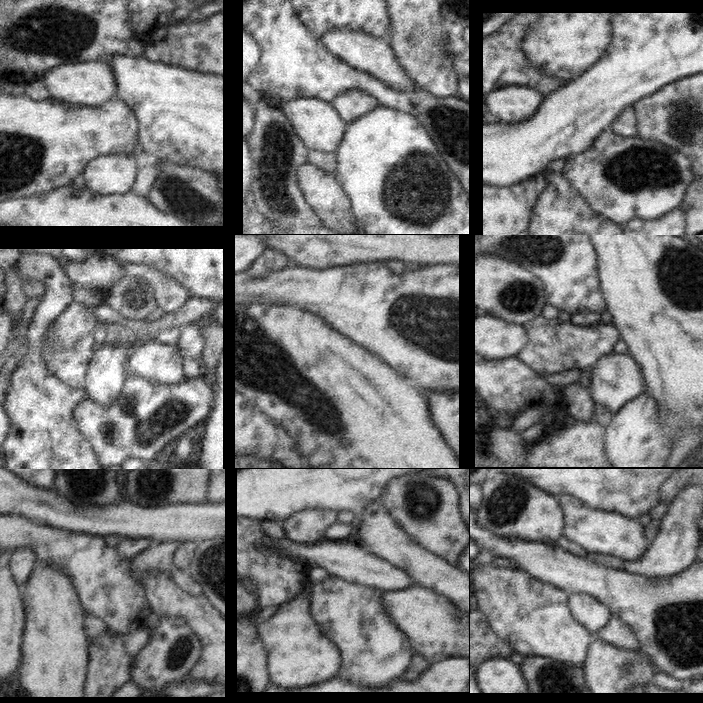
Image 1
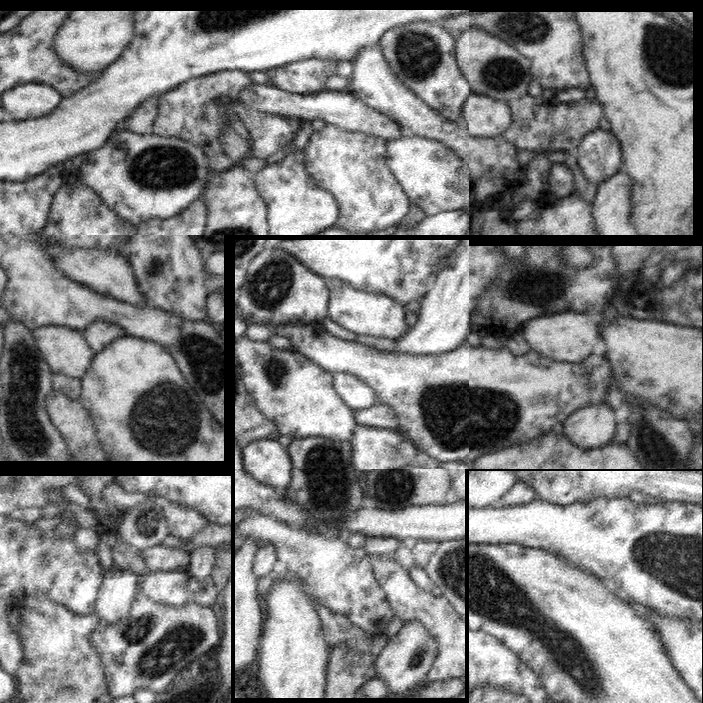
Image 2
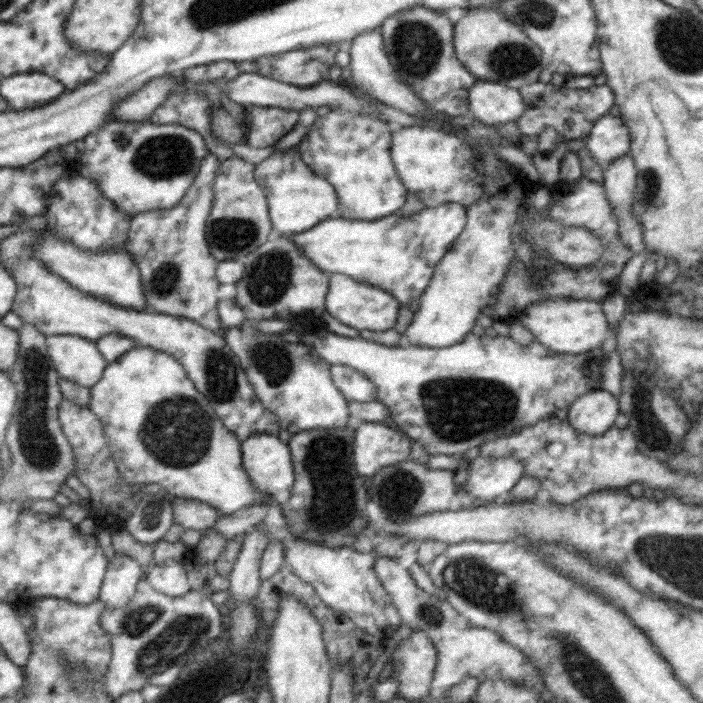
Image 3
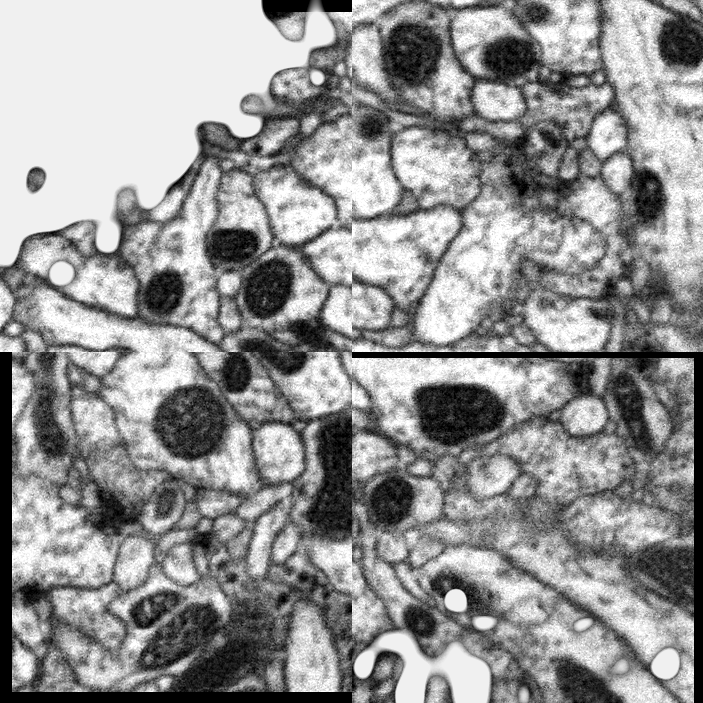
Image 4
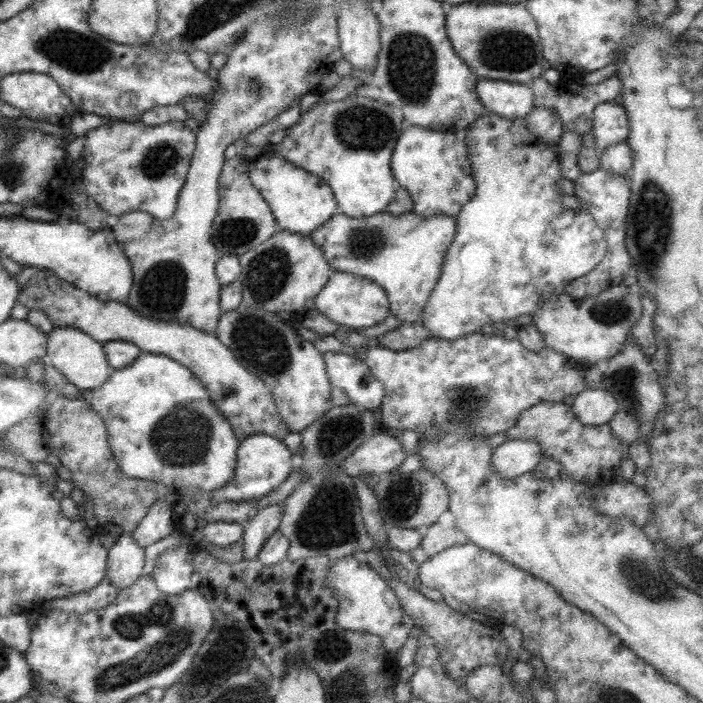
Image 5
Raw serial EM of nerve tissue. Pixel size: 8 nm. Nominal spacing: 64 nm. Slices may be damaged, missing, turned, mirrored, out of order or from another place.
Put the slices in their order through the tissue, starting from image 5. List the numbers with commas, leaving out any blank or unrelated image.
5, 4, 3, 2, 1

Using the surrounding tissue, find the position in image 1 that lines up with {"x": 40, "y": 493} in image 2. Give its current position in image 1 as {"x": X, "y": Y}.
{"x": 31, "y": 265}

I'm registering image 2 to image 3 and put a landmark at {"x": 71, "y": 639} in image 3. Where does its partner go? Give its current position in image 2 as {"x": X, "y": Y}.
{"x": 68, "y": 646}

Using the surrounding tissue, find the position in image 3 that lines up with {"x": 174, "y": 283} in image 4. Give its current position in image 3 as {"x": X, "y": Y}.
{"x": 174, "y": 272}

